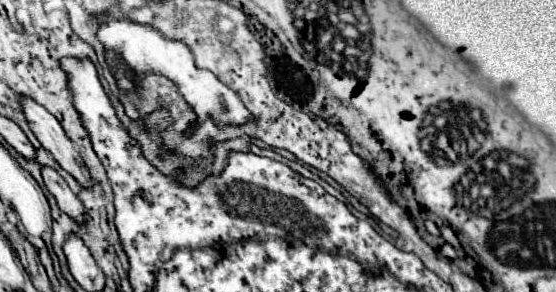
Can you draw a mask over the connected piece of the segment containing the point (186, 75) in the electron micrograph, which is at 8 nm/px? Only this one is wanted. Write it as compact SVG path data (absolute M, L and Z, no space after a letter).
M104 17L100 19L100 27L98 27L98 39L106 45L108 51L108 63L114 69L118 83L124 91L134 89L134 85L130 81L126 81L124 77L124 69L118 65L118 61L112 57L112 51L120 49L126 65L140 65L140 67L132 67L136 73L160 73L164 77L170 77L174 81L180 81L180 93L186 97L186 101L194 107L198 121L204 121L208 115L212 115L218 123L230 123L230 125L242 125L250 119L248 109L242 105L242 101L238 99L238 95L234 91L230 91L226 85L222 85L210 71L200 71L194 67L194 59L192 53L188 51L188 47L182 41L170 41L164 35L160 35L156 29L148 27L148 25L138 25L138 23L130 23L124 19L114 19L114 17Z

